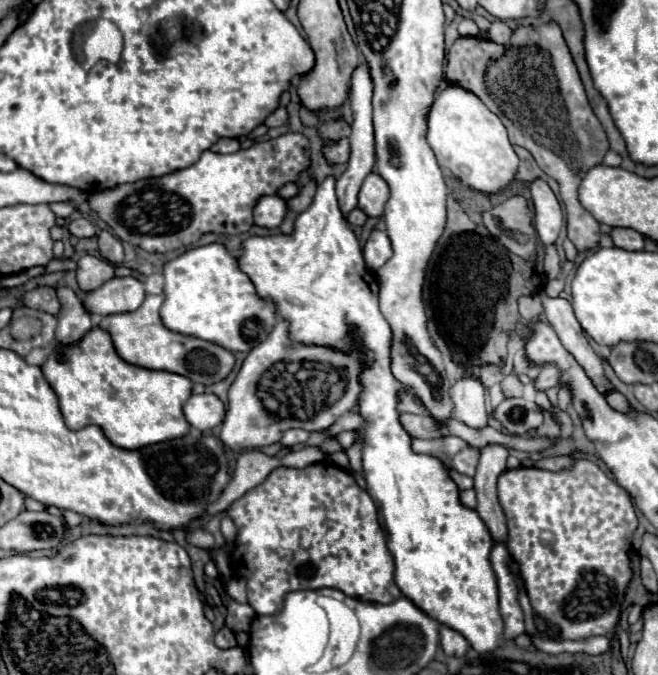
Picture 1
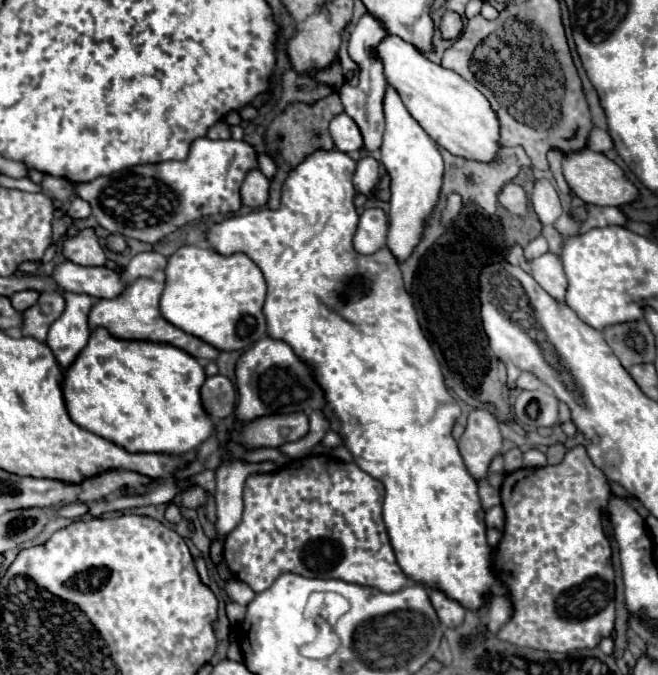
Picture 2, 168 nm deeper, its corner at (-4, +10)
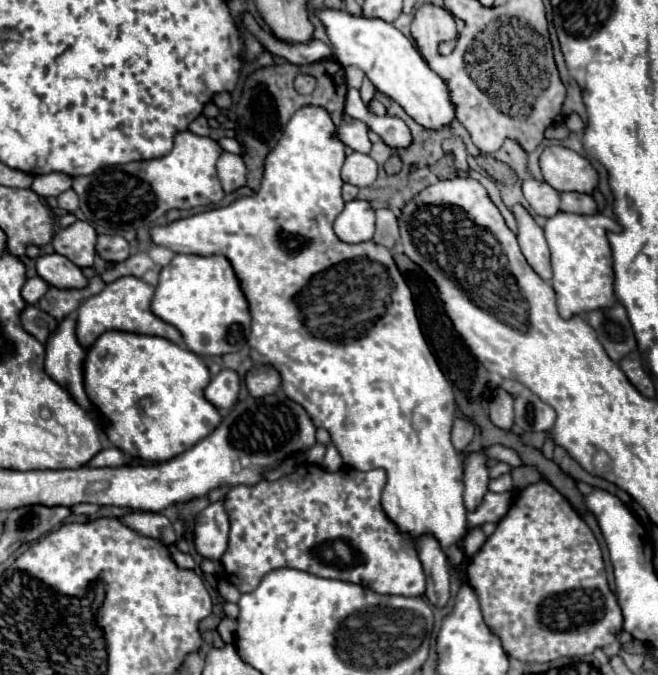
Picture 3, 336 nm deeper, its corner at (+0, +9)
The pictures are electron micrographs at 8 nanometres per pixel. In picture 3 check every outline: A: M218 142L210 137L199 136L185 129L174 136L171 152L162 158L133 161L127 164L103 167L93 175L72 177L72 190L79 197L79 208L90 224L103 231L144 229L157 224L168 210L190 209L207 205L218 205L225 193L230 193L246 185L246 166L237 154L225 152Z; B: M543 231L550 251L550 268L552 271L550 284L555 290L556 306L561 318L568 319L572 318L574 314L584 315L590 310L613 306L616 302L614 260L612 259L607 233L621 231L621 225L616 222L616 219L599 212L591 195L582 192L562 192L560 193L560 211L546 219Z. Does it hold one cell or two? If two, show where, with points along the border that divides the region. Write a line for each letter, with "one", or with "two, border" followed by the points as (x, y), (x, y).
A: two, border (223, 150), (215, 162), (215, 170), (218, 182), (226, 192)
B: two, border (560, 211), (566, 210), (586, 214), (597, 211)

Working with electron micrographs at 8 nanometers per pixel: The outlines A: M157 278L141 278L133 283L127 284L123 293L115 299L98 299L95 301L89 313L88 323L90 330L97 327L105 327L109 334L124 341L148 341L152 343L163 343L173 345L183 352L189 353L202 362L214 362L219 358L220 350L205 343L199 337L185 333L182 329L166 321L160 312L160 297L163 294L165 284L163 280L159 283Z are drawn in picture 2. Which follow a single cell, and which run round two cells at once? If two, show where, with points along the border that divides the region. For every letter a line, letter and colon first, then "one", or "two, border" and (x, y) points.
A: one

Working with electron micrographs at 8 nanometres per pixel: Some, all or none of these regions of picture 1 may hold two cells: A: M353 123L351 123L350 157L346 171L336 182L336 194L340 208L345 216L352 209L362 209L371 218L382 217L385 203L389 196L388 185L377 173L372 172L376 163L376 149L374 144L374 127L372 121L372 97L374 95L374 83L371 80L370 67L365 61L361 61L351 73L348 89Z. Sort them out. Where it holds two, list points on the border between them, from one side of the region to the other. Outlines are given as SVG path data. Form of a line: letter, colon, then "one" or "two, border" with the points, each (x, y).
A: two, border (371, 171), (359, 185), (355, 196), (357, 207)

